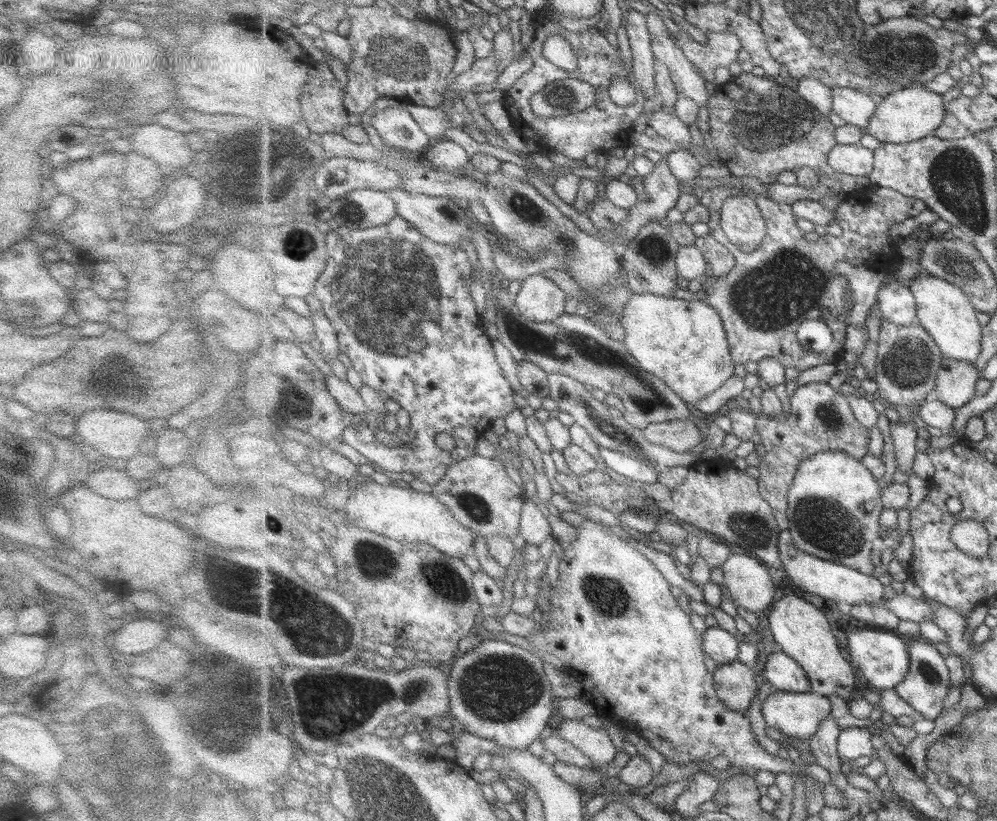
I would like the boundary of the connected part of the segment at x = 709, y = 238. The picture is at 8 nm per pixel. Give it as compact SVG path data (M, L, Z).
M710 233L697 237L695 246L705 256L713 278L725 278L735 268L735 256Z

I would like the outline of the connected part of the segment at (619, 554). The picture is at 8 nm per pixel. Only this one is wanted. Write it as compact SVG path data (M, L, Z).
M586 518L586 521L576 529L578 530L576 540L563 550L564 555L559 562L558 568L558 581L553 588L550 588L551 597L546 607L540 613L541 621L539 622L539 626L525 638L530 642L530 650L539 658L542 658L543 661L547 662L547 664L551 664L554 668L560 670L563 675L572 676L577 682L580 682L582 686L581 696L584 696L591 704L595 705L597 715L602 719L605 718L625 732L635 732L649 739L669 762L687 764L701 761L705 764L710 763L713 758L723 755L730 762L731 766L737 767L737 769L741 769L742 771L767 771L775 775L780 773L797 774L799 777L808 775L819 783L829 783L830 774L823 767L817 764L807 765L802 759L795 765L789 758L782 760L777 756L773 756L773 754L769 754L767 750L763 750L763 746L759 744L757 736L753 734L751 720L749 720L747 713L732 711L725 703L720 701L716 682L714 681L714 673L706 665L707 654L704 651L704 633L693 628L691 616L681 608L681 604L677 600L677 591L665 580L665 576L657 570L657 566L649 558L641 554L637 548L633 548L627 540L619 538L617 534L613 534L607 525Z

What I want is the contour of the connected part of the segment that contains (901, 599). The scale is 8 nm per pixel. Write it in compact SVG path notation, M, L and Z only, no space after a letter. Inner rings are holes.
M888 589L883 606L887 607L893 614L901 620L911 620L911 622L931 622L935 618L932 606L923 598L913 598L905 593L896 594Z

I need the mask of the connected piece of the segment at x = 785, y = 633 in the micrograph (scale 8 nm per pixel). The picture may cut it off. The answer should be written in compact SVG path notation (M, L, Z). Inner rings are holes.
M800 592L799 596L787 596L774 604L772 611L768 613L768 624L777 649L783 650L804 666L812 682L813 693L825 696L836 694L847 701L857 682L856 669L851 666L851 660L847 662L847 658L843 656L825 610L819 610L819 606L825 608L826 605L817 602L813 606L808 598L800 597Z

